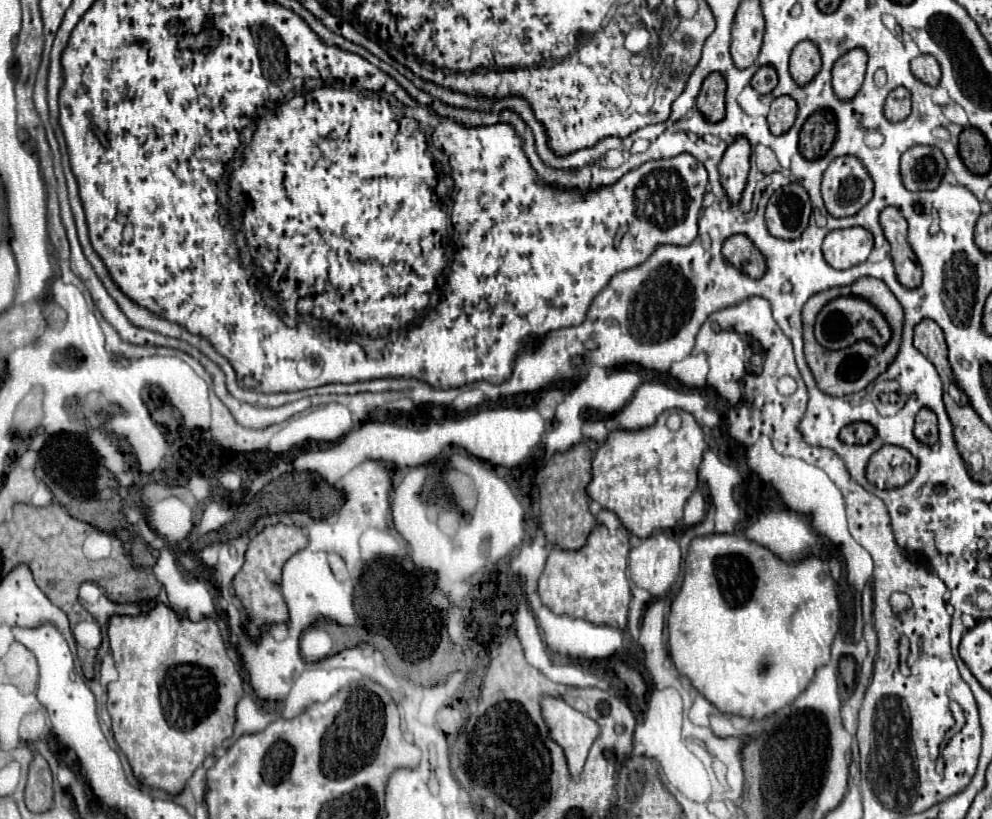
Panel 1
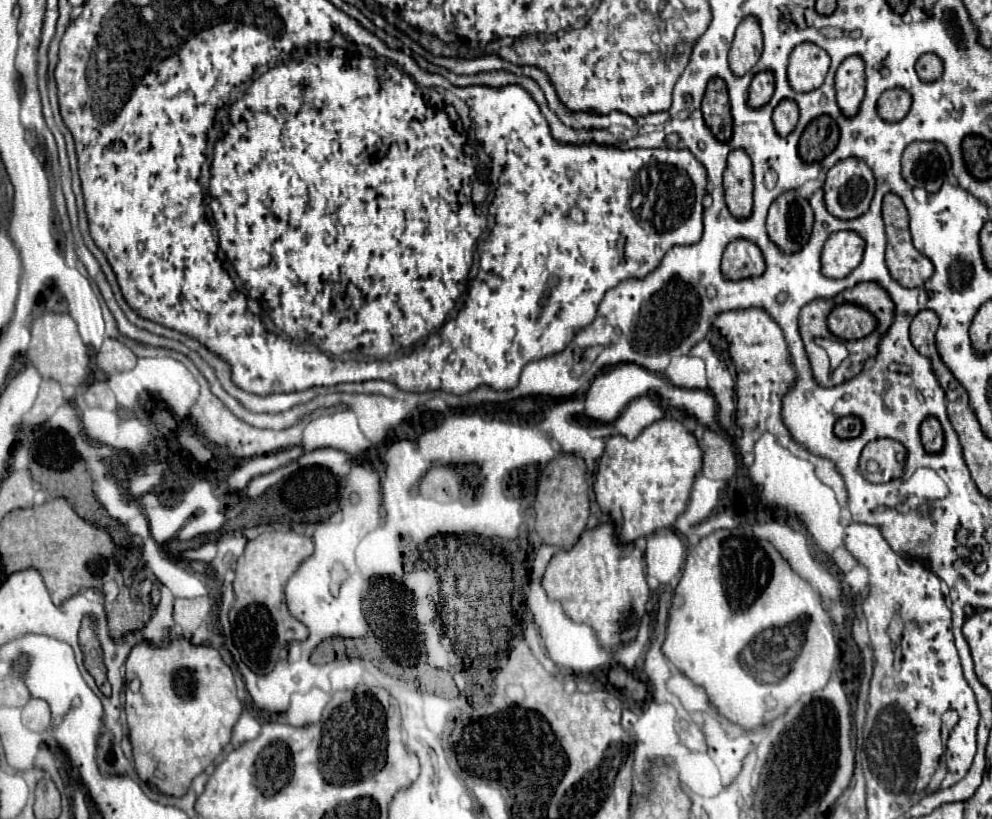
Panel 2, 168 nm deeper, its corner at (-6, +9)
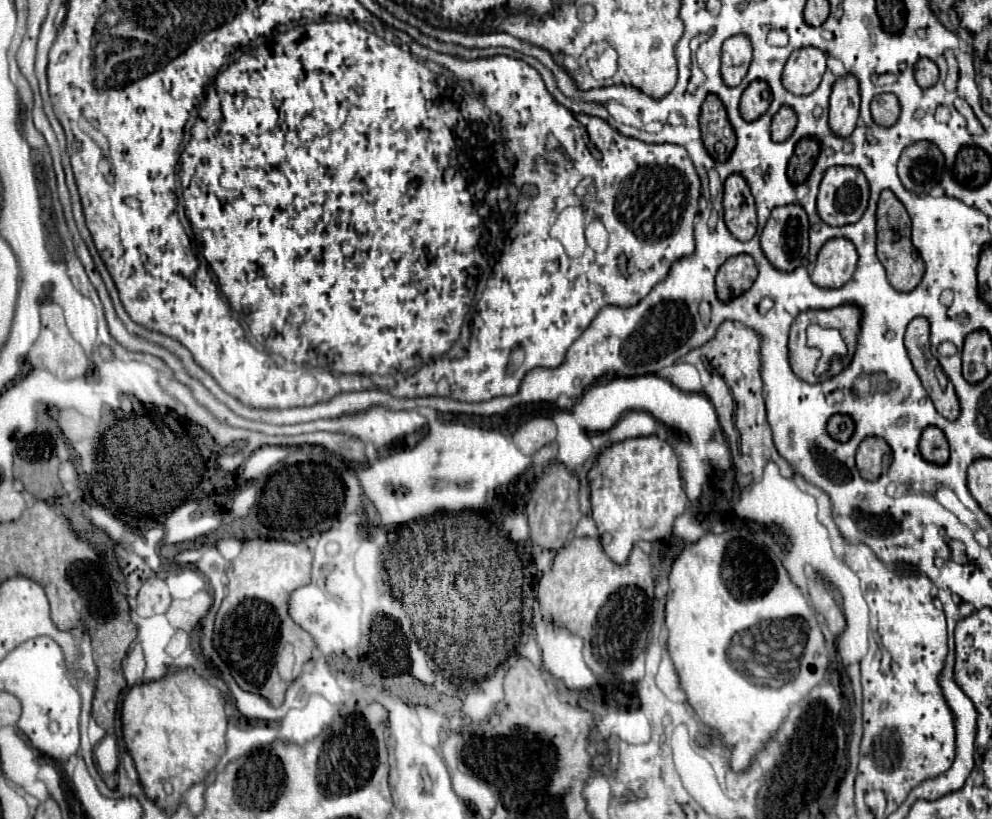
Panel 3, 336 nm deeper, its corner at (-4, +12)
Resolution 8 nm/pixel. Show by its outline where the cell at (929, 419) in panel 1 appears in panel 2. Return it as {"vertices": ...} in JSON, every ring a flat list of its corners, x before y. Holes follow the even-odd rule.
{"vertices":[[927,418,921,424,921,440,929,454,939,454,943,450,943,430,941,430,939,420]]}

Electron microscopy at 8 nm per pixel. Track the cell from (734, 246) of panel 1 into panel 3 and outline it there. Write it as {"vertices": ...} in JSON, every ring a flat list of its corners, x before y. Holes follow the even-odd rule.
{"vertices":[[741,253,735,257,729,257,717,273,717,295,721,301,729,301,743,291,747,291,757,277,757,263,751,255]]}

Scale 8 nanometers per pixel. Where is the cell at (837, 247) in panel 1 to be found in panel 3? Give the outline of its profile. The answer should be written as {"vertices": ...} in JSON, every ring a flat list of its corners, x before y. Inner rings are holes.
{"vertices":[[835,237,821,247,811,279,819,287,829,289,841,287,853,277,855,267,857,267,857,249,853,249,851,241]]}

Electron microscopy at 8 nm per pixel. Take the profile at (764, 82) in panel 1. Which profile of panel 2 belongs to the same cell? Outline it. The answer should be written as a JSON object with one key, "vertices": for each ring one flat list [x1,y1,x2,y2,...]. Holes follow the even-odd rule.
{"vertices":[[759,72,749,88,749,98,747,104,751,108,763,108,771,96,773,96,773,88,775,88,775,78,771,72]]}

